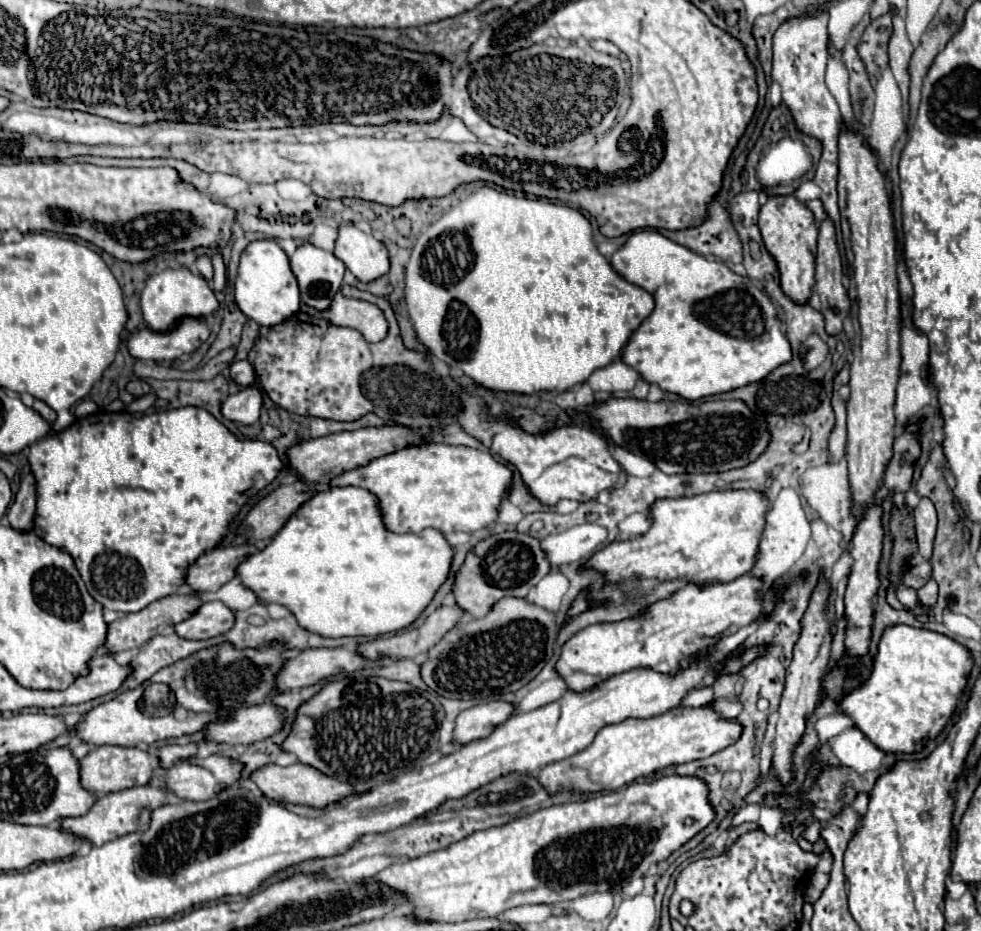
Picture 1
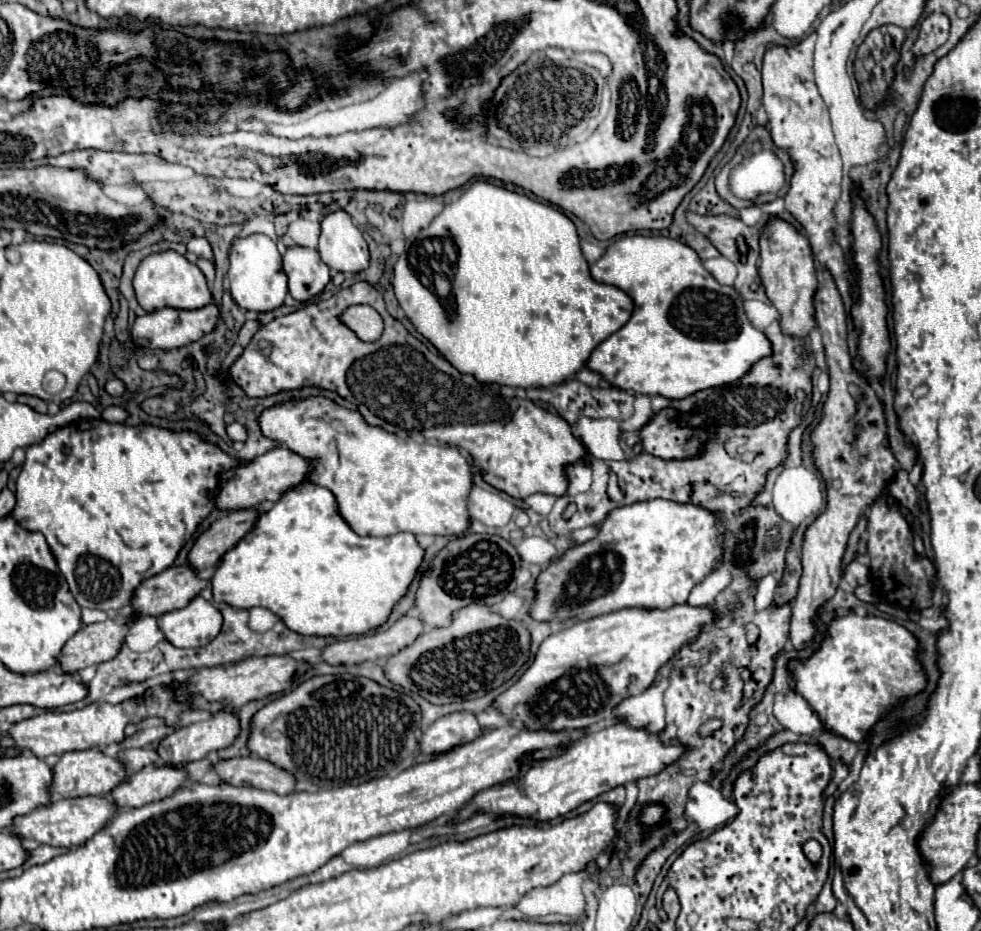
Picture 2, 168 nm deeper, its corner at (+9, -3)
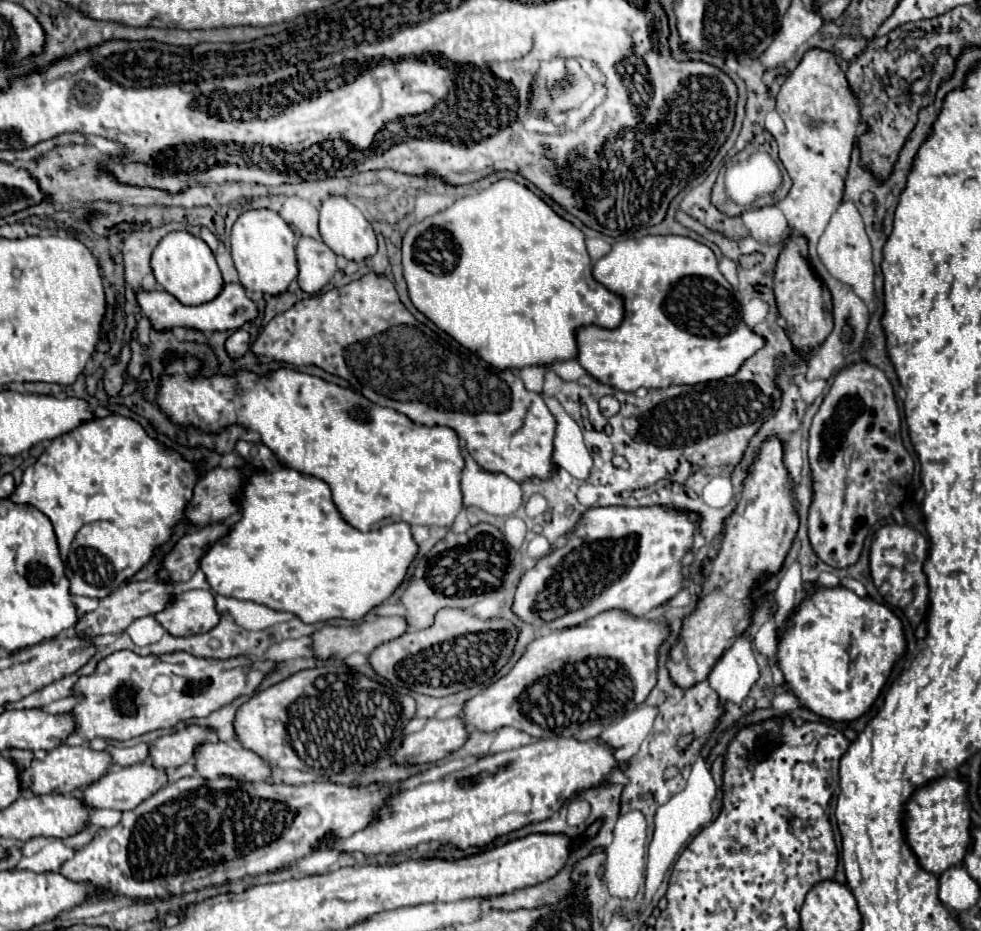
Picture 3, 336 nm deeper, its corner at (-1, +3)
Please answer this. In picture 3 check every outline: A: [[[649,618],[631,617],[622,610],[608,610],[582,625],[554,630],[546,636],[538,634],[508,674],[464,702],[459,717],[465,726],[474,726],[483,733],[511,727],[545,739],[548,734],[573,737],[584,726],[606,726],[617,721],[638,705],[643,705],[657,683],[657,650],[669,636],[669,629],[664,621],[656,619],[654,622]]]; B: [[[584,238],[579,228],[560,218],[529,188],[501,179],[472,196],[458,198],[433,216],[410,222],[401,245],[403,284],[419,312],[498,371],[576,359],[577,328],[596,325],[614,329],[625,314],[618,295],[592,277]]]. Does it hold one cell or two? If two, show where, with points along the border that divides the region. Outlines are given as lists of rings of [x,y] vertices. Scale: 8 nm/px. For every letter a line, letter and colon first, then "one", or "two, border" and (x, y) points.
A: one
B: one

